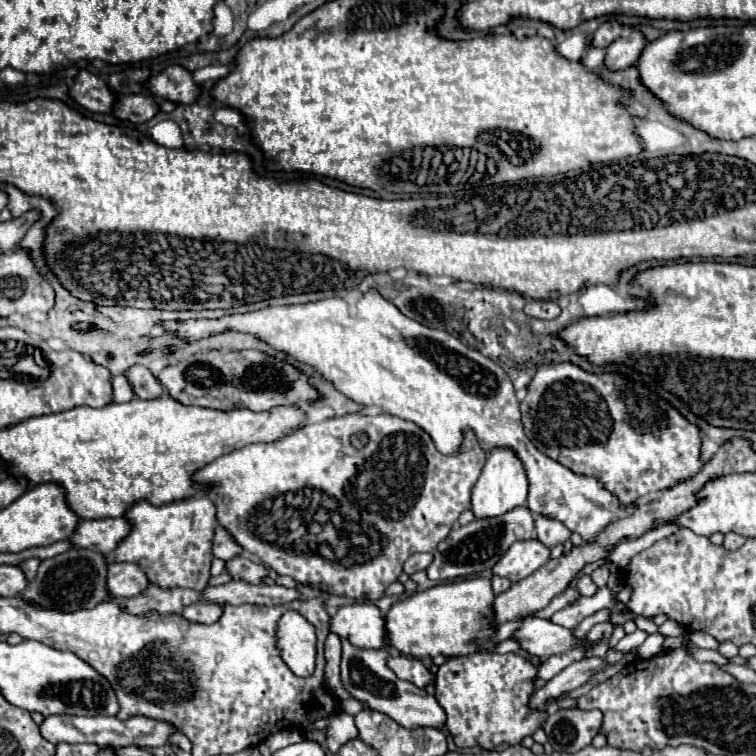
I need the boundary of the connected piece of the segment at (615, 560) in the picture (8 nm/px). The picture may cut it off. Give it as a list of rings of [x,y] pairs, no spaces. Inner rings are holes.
[[[665,526],[665,528],[657,528],[657,530],[651,530],[649,534],[645,534],[645,538],[637,538],[637,542],[621,542],[621,546],[617,546],[615,548],[615,552],[609,556],[609,560],[607,560],[607,566],[609,566],[609,570],[613,570],[613,568],[623,568],[635,554],[639,554],[641,550],[645,550],[645,548],[649,548],[653,542],[657,542],[659,538],[665,538],[665,536],[669,536],[669,534],[673,534],[673,532],[677,532],[679,528],[677,526]]]

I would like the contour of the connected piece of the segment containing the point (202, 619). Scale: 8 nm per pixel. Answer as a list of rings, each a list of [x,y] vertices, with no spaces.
[[[195,602],[183,610],[183,616],[189,622],[197,622],[197,624],[213,624],[221,618],[221,614],[223,608],[219,604],[205,604],[205,602]]]

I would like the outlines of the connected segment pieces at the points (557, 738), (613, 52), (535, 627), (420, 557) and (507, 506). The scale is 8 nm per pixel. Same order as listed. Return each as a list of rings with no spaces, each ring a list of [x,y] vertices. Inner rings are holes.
[[[553,710],[543,726],[549,744],[557,752],[579,752],[589,746],[593,736],[599,732],[601,712],[599,710]]]
[[[635,30],[629,36],[617,38],[613,44],[609,44],[605,52],[605,66],[611,72],[635,66],[643,46],[645,46],[645,38],[641,32],[635,32]]]
[[[537,616],[527,618],[521,624],[521,628],[517,628],[517,632],[513,634],[513,640],[517,640],[525,652],[541,660],[553,654],[565,652],[579,642],[573,638],[571,630],[563,626],[555,626],[553,622],[537,618]]]
[[[431,552],[413,554],[413,556],[405,562],[405,572],[407,572],[407,574],[413,574],[413,572],[417,572],[417,570],[425,570],[431,562],[433,562],[433,554],[431,554]]]
[[[495,448],[485,466],[483,472],[473,488],[473,498],[471,498],[471,510],[475,514],[475,520],[481,518],[495,518],[501,516],[513,508],[523,506],[527,500],[527,478],[525,478],[525,470],[519,462],[519,458],[515,456],[515,452],[505,450],[505,448]]]

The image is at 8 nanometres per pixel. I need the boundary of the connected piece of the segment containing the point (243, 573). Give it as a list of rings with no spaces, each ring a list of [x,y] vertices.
[[[239,554],[237,558],[231,558],[225,562],[227,574],[231,574],[233,580],[243,580],[249,584],[263,584],[263,578],[267,576],[267,568],[259,562],[253,562],[251,558]]]

